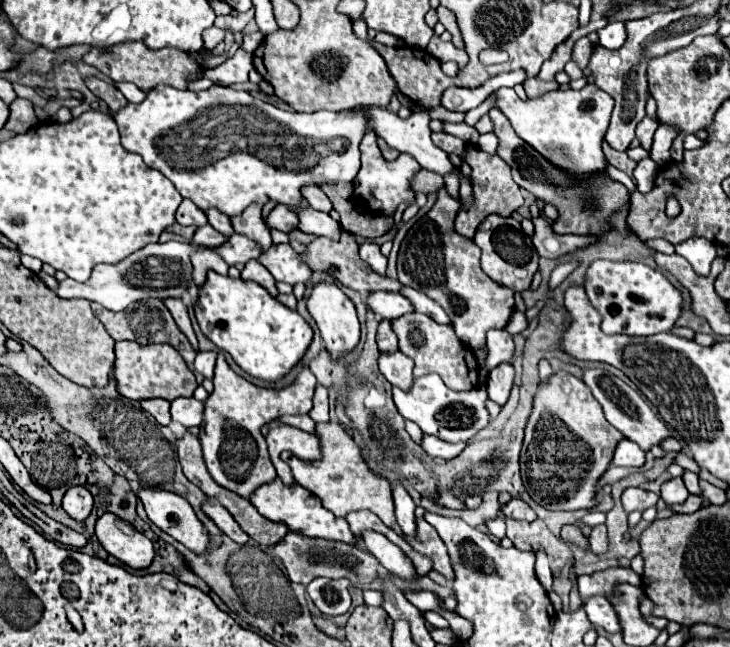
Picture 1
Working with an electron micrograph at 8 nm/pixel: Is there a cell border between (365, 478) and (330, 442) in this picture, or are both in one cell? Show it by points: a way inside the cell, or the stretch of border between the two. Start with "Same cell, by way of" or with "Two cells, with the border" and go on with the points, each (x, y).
Same cell, by way of (342, 461)

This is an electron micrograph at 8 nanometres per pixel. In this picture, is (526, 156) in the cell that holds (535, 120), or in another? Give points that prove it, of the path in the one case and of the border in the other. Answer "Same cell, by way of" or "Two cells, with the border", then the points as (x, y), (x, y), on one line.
Two cells, with the border (508, 118), (517, 136), (528, 142), (529, 146), (532, 146), (537, 150), (538, 155), (542, 156), (542, 159), (553, 165)

